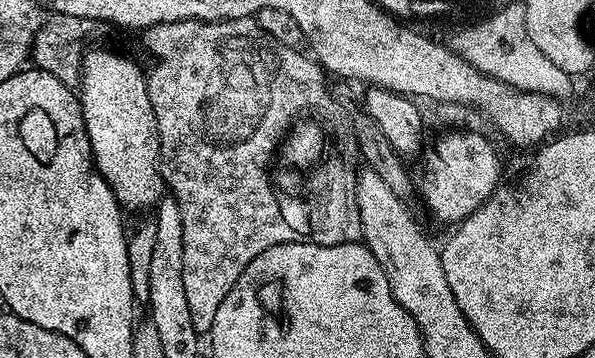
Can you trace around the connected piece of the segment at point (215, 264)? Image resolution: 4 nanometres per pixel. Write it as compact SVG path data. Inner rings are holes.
M253 17L231 19L230 21L176 21L175 23L159 23L158 25L152 25L149 29L144 30L144 32L140 34L140 37L142 43L145 44L146 51L157 60L150 69L147 69L147 80L149 83L149 94L151 95L151 107L155 111L158 137L161 140L160 166L162 179L164 184L167 186L168 192L179 203L179 211L183 214L183 284L184 290L187 293L188 309L191 311L192 326L195 327L195 331L200 335L209 335L212 334L213 331L215 311L219 311L219 303L223 303L223 299L227 299L227 291L231 291L231 287L235 287L239 275L243 275L243 271L247 267L247 263L251 263L251 259L255 259L259 255L268 253L271 247L282 245L283 243L291 243L292 241L310 241L313 245L342 245L343 243L351 243L352 241L360 242L362 240L361 216L359 215L359 203L357 202L359 148L356 140L351 139L351 122L348 116L336 116L334 119L329 121L328 136L333 140L333 142L329 142L329 139L326 139L327 134L323 131L315 131L314 133L298 133L296 135L287 136L285 133L285 121L289 121L289 113L297 113L297 109L333 109L333 106L337 104L337 99L331 92L331 89L328 89L328 87L325 86L325 80L327 80L325 70L317 64L312 56L306 55L306 57L304 57L304 52L292 49L291 47L283 47L283 43L271 39L271 35L267 35L267 31L263 31L263 27L259 27L259 23ZM304 185L322 185L325 189L304 189Z

